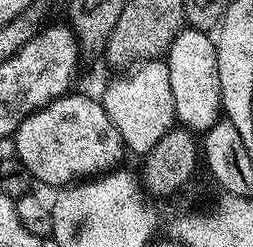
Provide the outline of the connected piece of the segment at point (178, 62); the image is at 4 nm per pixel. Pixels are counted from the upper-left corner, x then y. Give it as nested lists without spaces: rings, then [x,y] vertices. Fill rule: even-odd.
[[[183,28],[172,40],[164,61],[172,79],[172,104],[176,104],[177,125],[191,132],[211,130],[223,113],[215,39],[205,30]]]

